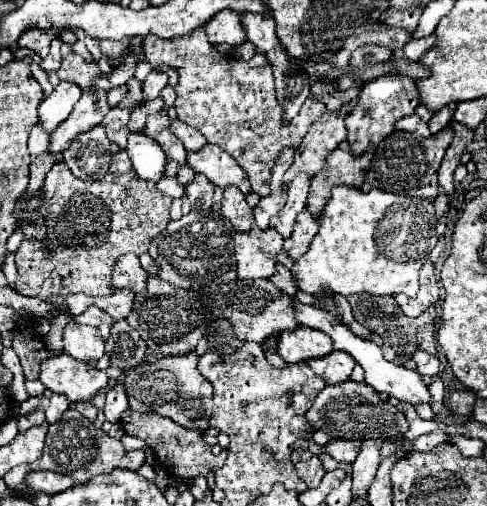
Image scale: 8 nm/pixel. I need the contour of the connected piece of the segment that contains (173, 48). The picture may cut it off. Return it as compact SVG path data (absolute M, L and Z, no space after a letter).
M203 29L191 31L189 35L181 35L175 39L157 39L155 35L147 35L143 41L143 53L151 65L177 67L179 83L175 85L175 109L179 121L201 131L209 143L219 145L233 159L237 159L237 163L249 175L253 193L261 197L269 195L271 167L279 157L279 151L283 147L297 149L309 127L325 111L339 109L343 103L355 99L361 91L361 87L335 91L333 83L317 81L311 85L311 93L303 103L299 115L289 125L281 125L283 109L275 99L273 73L265 55L255 55L249 61L237 59L233 55L223 55L217 51L215 45L207 41Z

